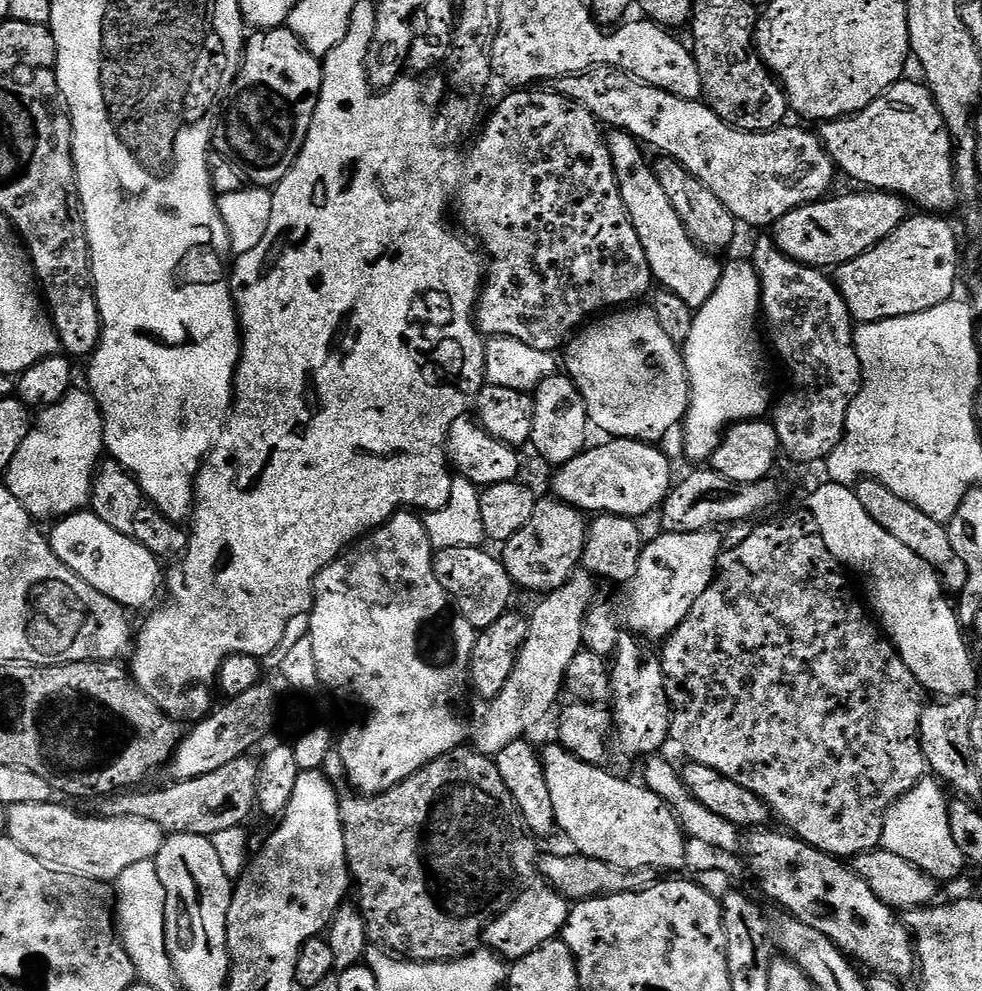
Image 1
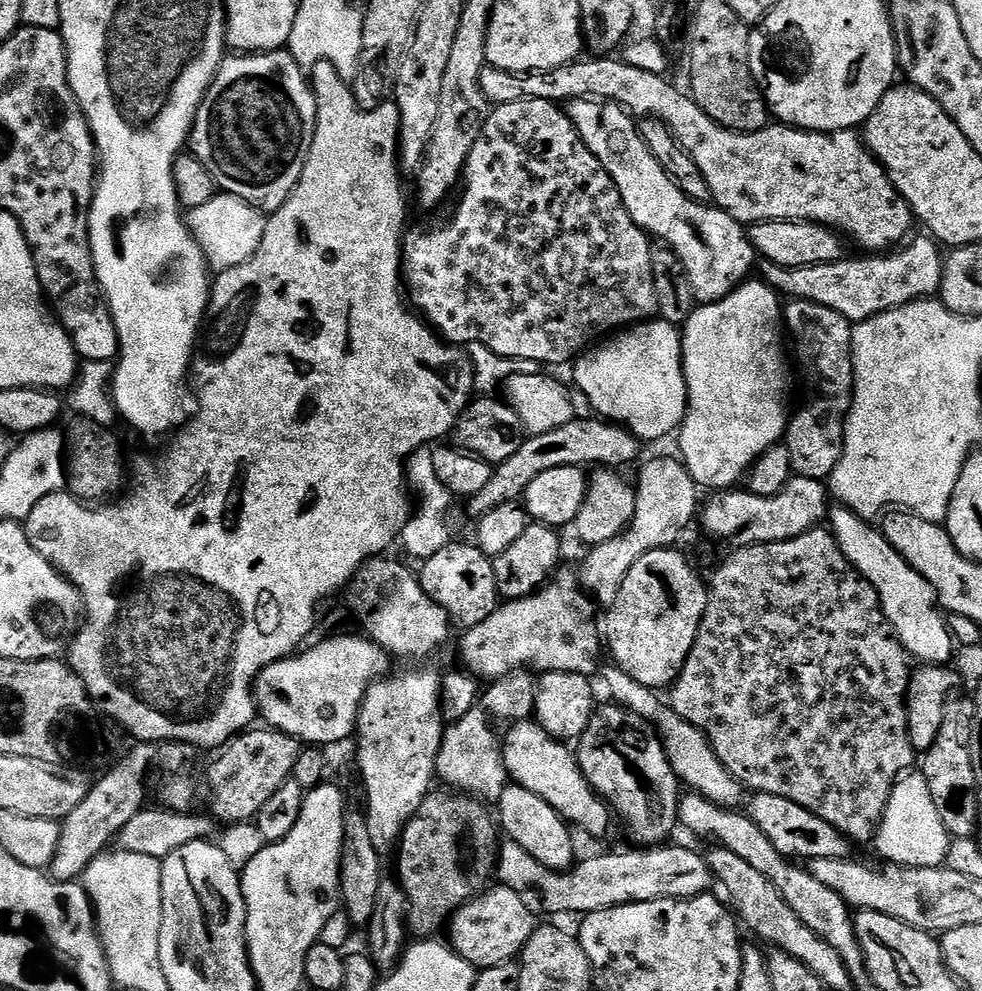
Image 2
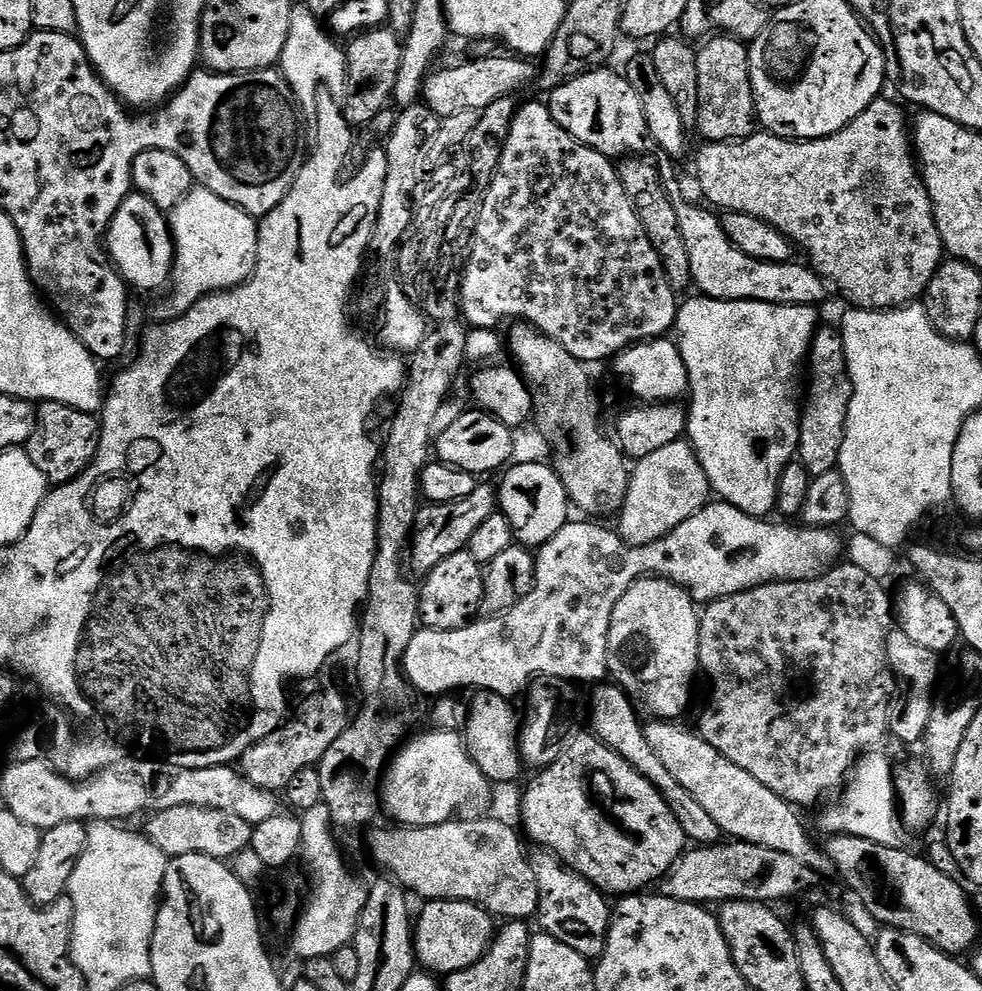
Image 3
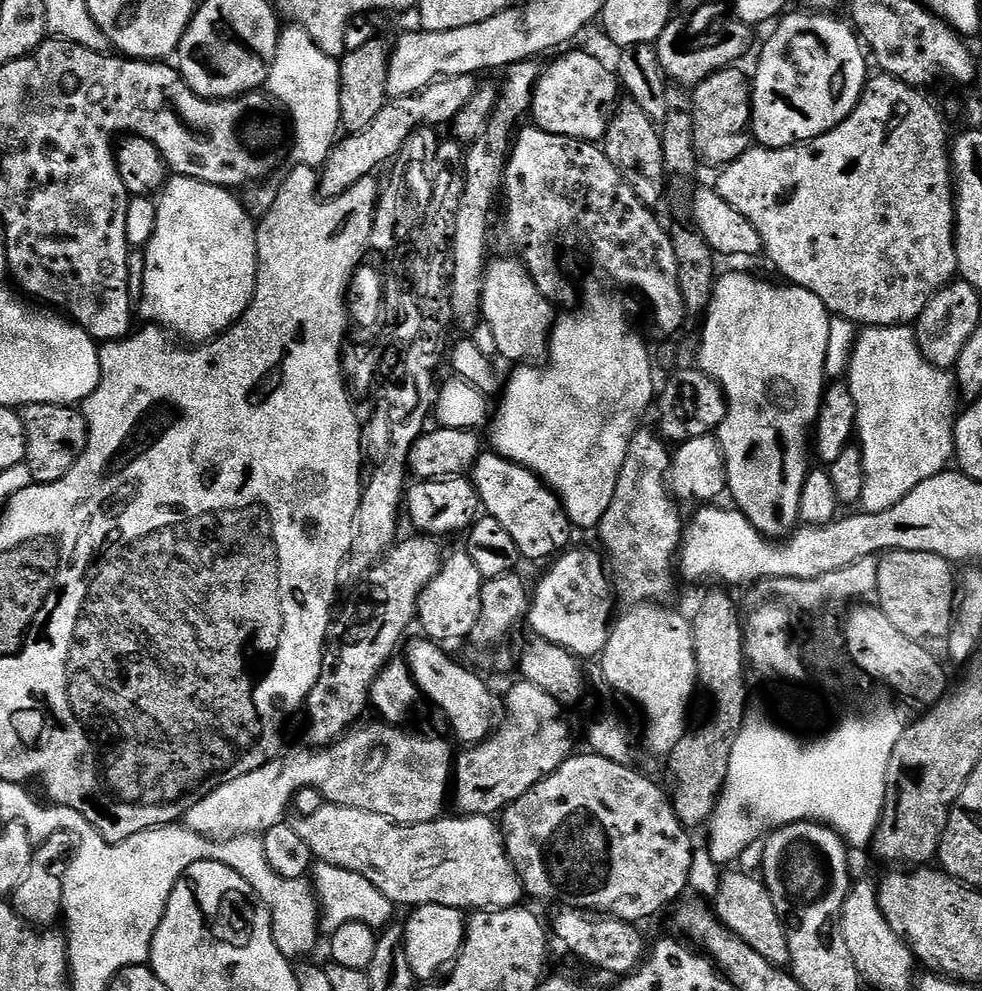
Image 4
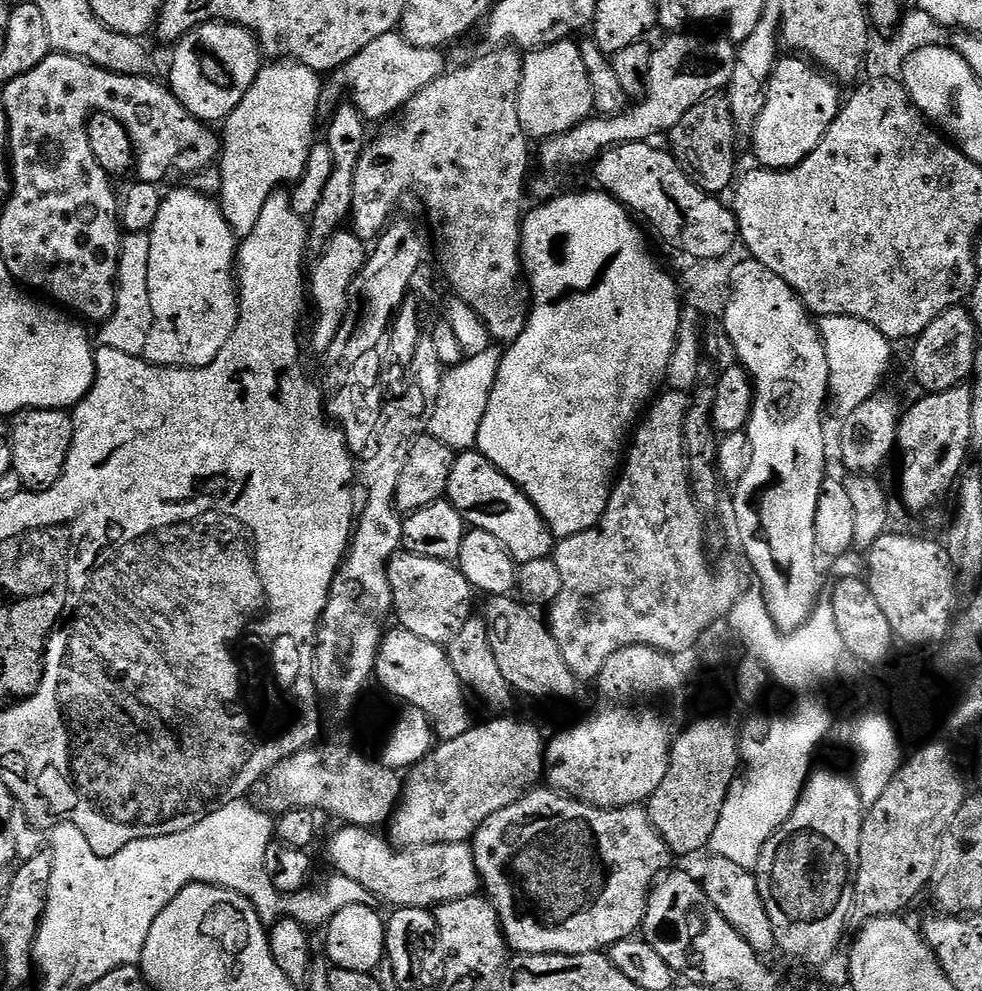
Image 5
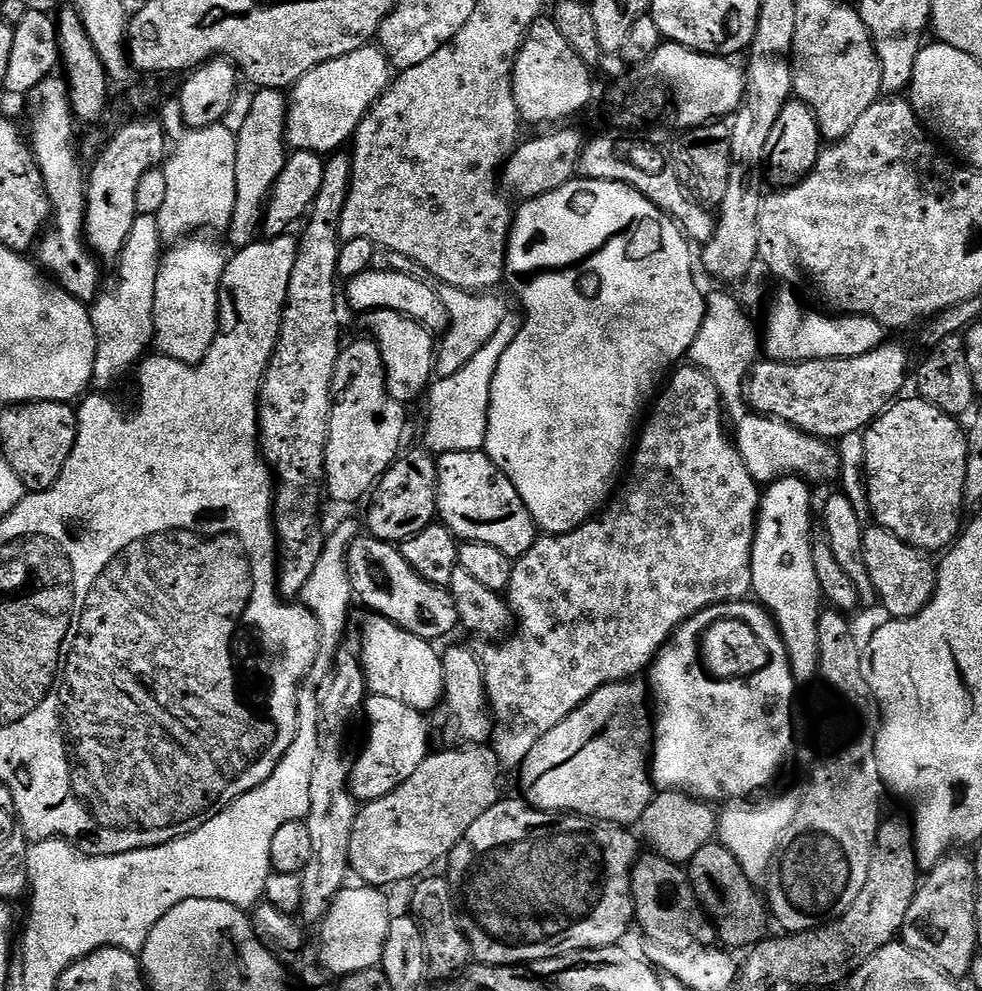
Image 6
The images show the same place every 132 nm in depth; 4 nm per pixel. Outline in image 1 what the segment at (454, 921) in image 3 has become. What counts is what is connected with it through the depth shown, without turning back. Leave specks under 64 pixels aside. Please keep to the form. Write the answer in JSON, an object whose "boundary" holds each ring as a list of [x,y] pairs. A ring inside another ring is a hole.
{"boundary":[[[529,883],[518,893],[516,901],[484,928],[483,943],[505,961],[518,961],[538,950],[538,946],[557,939],[568,921],[569,901],[547,883],[536,883]]]}

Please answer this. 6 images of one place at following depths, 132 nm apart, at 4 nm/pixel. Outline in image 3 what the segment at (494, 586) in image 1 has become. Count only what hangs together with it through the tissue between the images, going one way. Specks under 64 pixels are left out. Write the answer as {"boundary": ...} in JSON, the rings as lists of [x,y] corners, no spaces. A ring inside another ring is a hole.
{"boundary":[[[466,550],[450,554],[450,558],[438,562],[438,566],[434,566],[434,570],[427,573],[423,580],[424,584],[422,582],[419,585],[419,623],[423,627],[436,628],[440,632],[465,628],[481,611],[484,602],[484,568]]]}

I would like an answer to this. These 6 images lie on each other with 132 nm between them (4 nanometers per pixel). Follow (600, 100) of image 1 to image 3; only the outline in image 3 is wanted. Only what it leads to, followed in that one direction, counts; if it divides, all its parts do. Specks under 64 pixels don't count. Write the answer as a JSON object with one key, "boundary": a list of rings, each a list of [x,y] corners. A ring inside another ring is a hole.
{"boundary":[[[516,54],[499,56],[476,56],[465,64],[456,64],[453,68],[444,68],[441,72],[433,71],[424,82],[422,98],[438,117],[462,114],[462,110],[474,110],[481,113],[490,102],[498,102],[498,98],[515,97],[528,83],[538,76],[531,59],[521,58]],[[881,98],[870,102],[854,122],[850,122],[842,130],[821,140],[783,140],[781,136],[771,134],[757,134],[747,136],[744,140],[727,140],[726,142],[701,143],[700,153],[696,156],[696,176],[700,179],[700,192],[709,200],[707,203],[716,210],[741,212],[750,214],[754,218],[762,218],[770,226],[774,226],[781,234],[788,237],[797,249],[805,252],[807,263],[833,289],[836,288],[849,301],[849,305],[858,308],[879,310],[882,308],[899,308],[903,305],[919,301],[928,291],[928,283],[939,270],[946,253],[944,243],[938,234],[938,226],[932,209],[932,199],[924,185],[924,177],[920,175],[918,161],[914,155],[914,145],[910,135],[910,120],[904,117],[901,105],[895,99]]]}

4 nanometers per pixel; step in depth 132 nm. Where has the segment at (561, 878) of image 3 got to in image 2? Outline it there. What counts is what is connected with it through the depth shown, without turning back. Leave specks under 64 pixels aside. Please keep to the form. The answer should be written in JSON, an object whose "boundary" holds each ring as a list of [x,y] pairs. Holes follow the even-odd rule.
{"boundary":[[[512,782],[502,790],[498,807],[498,824],[503,835],[511,843],[522,846],[522,850],[526,850],[530,858],[538,858],[538,862],[559,873],[571,869],[577,863],[576,844],[572,841],[573,829],[558,814],[558,810],[550,806],[550,802],[538,798],[538,794],[526,790],[521,784]]]}

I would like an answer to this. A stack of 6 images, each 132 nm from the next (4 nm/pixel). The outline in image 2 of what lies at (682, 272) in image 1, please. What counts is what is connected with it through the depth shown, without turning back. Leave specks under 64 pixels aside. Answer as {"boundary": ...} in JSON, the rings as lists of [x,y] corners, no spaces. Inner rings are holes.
{"boundary":[[[591,96],[567,101],[566,111],[570,122],[574,122],[582,142],[586,142],[590,154],[594,154],[594,158],[602,162],[606,174],[612,176],[618,194],[622,194],[622,202],[630,218],[634,218],[636,225],[649,237],[657,236],[660,239],[657,241],[661,245],[672,248],[674,254],[678,254],[690,278],[690,286],[701,305],[713,304],[715,300],[725,300],[737,286],[753,275],[752,267],[758,263],[758,257],[755,248],[752,247],[752,241],[748,239],[745,225],[739,224],[737,220],[730,218],[730,214],[711,203],[700,204],[685,196],[684,191],[672,181],[670,174],[666,174],[658,158],[650,154],[646,142],[640,137],[640,129],[632,113],[627,112],[620,104],[615,104],[613,100],[594,100]]]}

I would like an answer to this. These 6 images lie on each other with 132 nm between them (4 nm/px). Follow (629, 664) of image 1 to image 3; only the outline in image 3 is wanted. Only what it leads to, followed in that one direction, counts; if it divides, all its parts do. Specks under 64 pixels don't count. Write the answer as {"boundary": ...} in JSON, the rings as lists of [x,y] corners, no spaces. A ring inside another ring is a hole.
{"boundary":[[[595,734],[587,735],[576,736],[572,741],[569,739],[563,745],[564,753],[545,772],[538,773],[532,785],[525,790],[520,800],[523,835],[527,839],[529,836],[533,845],[553,852],[564,865],[575,870],[579,876],[585,876],[609,897],[623,898],[643,893],[647,884],[655,885],[669,875],[684,855],[684,831],[682,826],[678,826],[678,818],[674,818],[668,799],[645,776],[626,758],[603,744]]]}

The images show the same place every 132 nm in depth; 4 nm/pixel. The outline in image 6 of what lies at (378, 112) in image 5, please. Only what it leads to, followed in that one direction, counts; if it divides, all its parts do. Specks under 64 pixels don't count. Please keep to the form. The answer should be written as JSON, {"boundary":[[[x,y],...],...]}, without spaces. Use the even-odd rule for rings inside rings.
{"boundary":[[[365,46],[350,54],[342,54],[342,58],[334,58],[330,62],[322,62],[322,66],[314,66],[310,74],[292,85],[288,101],[288,125],[284,131],[286,144],[289,149],[298,152],[319,152],[332,154],[343,149],[356,134],[356,127],[362,118],[380,100],[387,90],[394,72],[384,53],[376,46]]]}

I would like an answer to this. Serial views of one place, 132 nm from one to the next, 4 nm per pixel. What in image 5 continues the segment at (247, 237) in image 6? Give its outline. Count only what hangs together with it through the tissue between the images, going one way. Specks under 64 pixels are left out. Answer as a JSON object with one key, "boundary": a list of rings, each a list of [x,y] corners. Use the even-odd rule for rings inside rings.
{"boundary":[[[280,58],[265,63],[258,78],[254,78],[254,86],[246,90],[246,98],[242,98],[223,121],[222,151],[218,157],[218,203],[237,238],[254,231],[270,194],[302,178],[310,150],[317,139],[320,80],[321,73],[310,70],[310,66],[299,60]]]}

